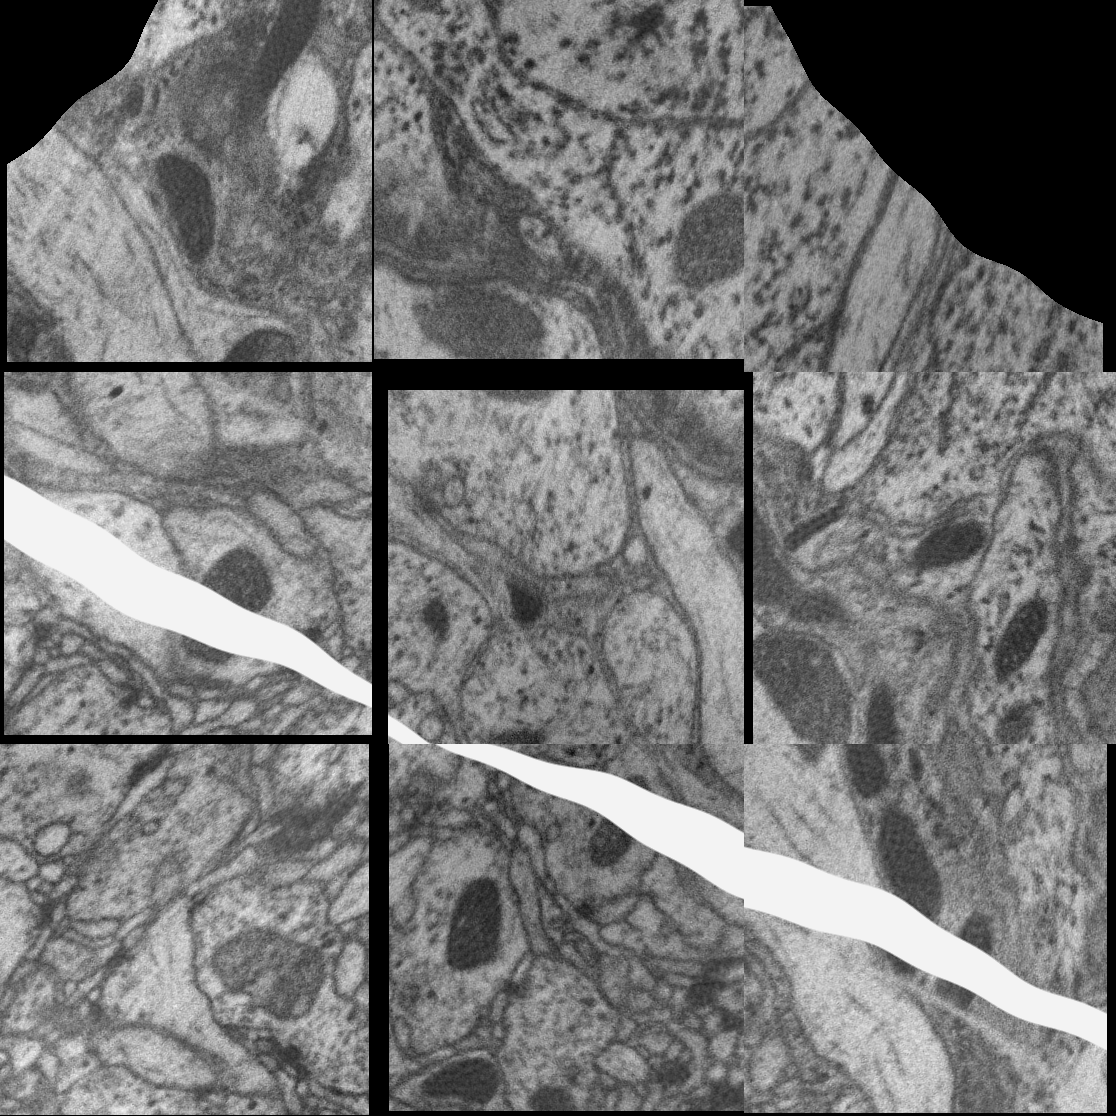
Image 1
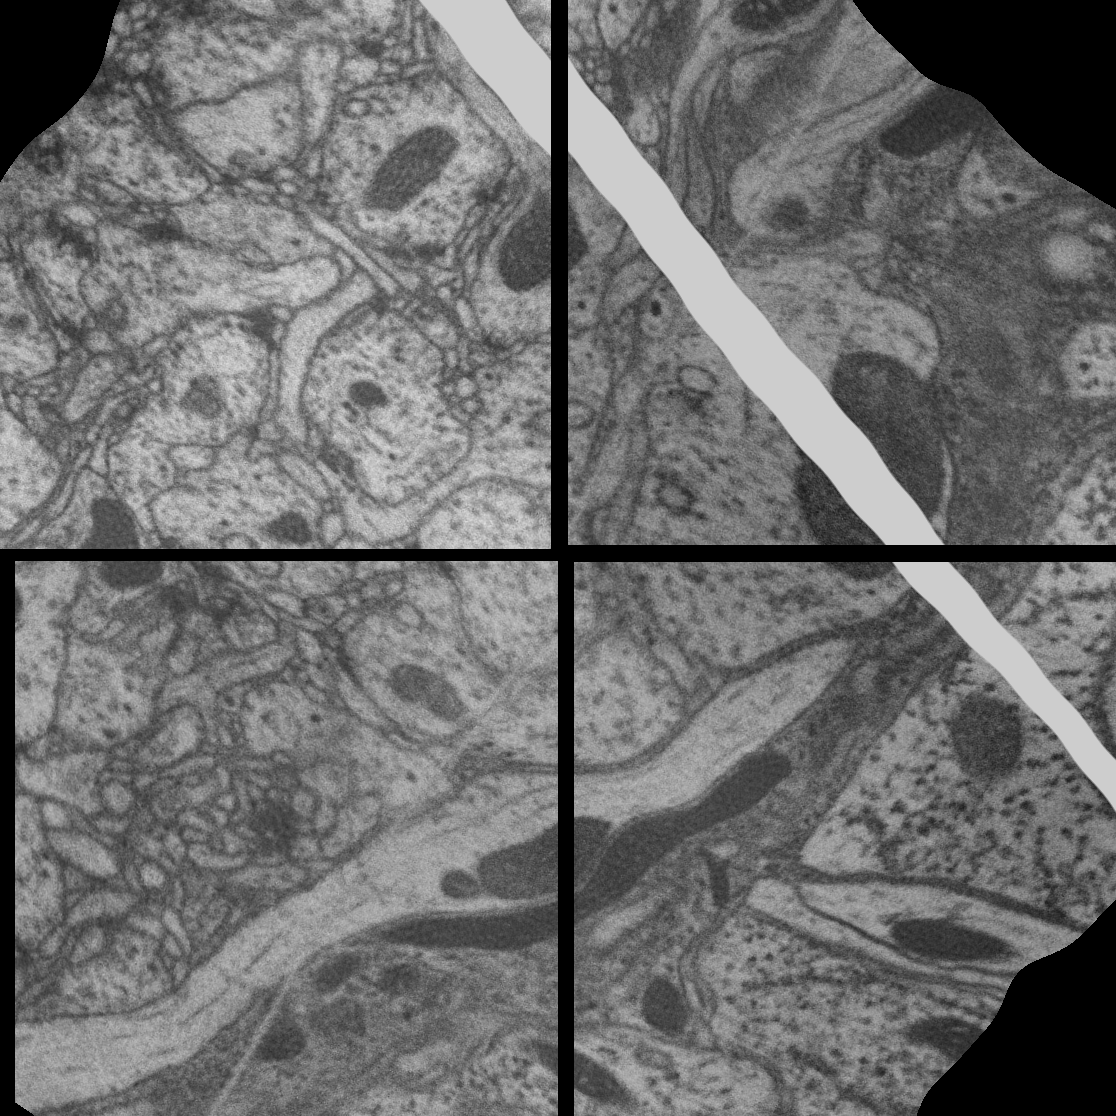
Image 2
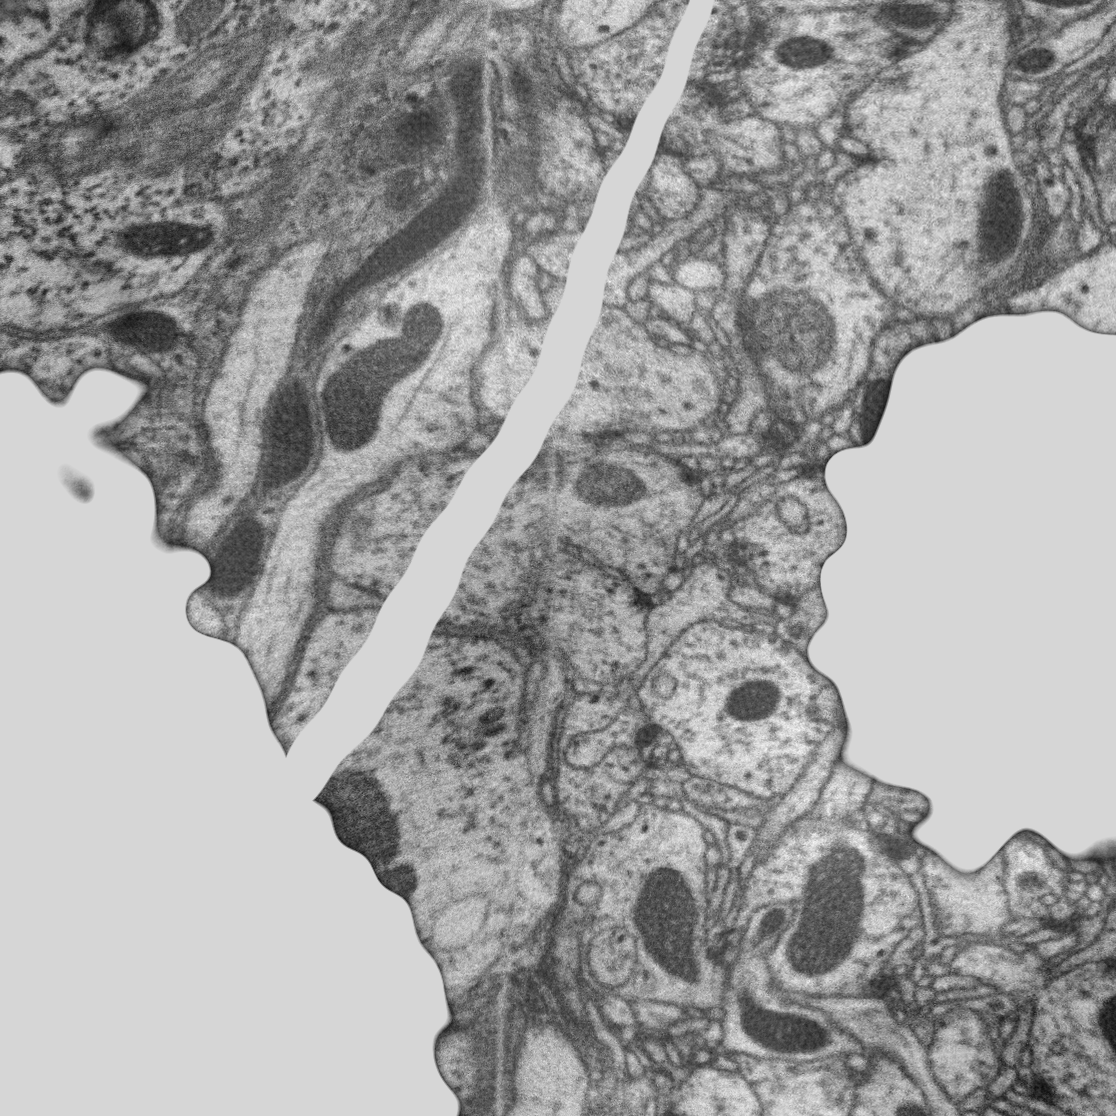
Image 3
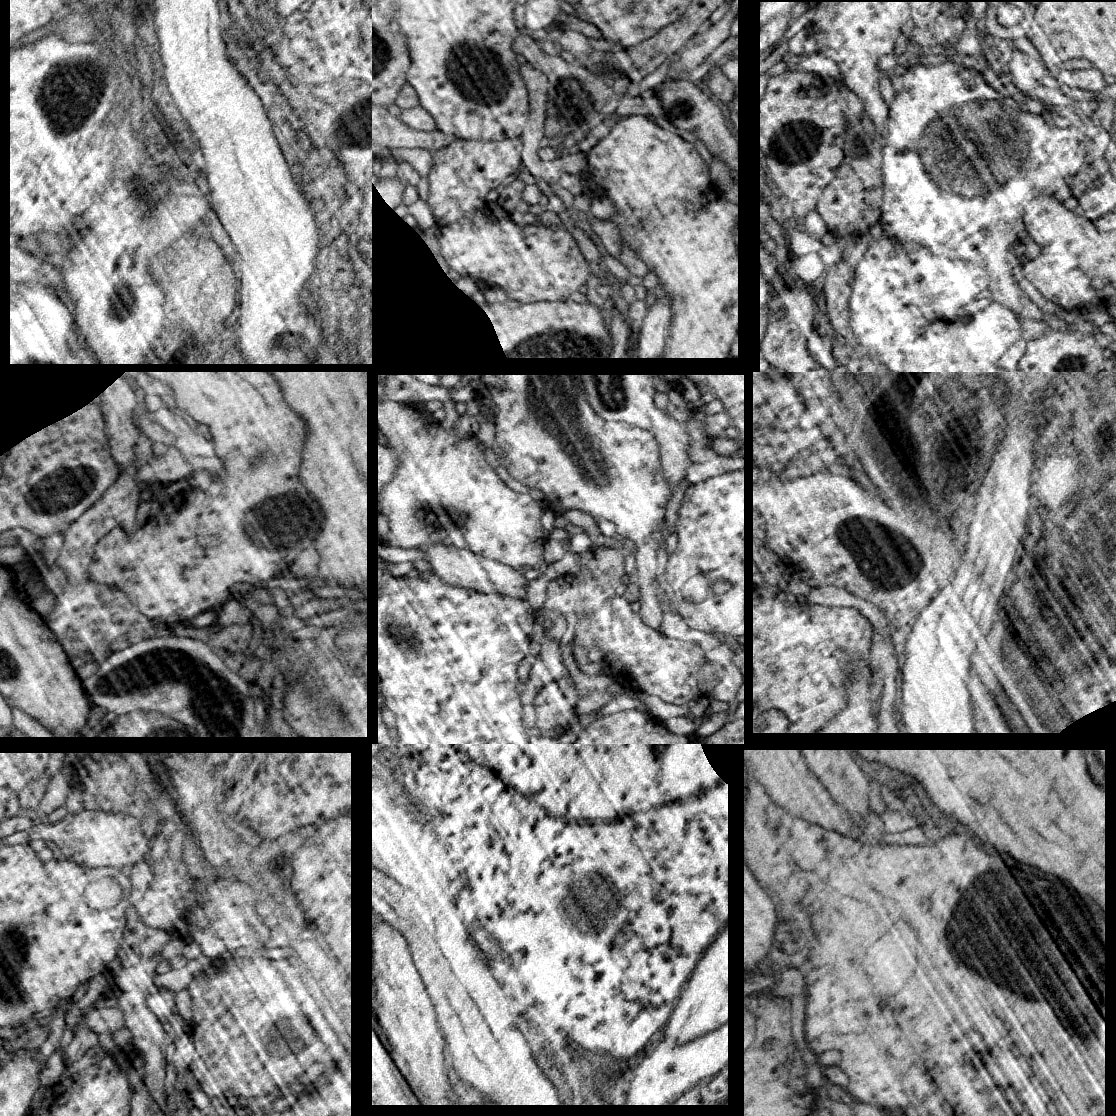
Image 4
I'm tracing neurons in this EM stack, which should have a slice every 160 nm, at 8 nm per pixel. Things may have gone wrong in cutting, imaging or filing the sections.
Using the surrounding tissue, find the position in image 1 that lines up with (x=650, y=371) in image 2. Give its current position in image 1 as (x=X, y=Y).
(x=416, y=521)

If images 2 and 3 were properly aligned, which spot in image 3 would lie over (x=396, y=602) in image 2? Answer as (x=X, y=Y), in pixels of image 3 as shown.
(x=675, y=543)

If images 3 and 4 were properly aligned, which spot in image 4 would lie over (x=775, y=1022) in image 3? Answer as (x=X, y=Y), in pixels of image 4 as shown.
(x=164, y=680)

